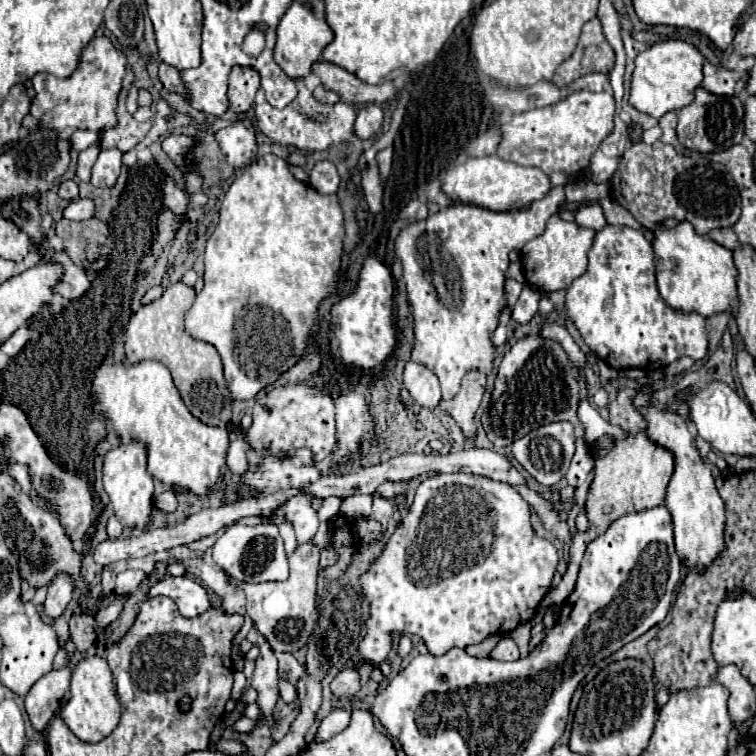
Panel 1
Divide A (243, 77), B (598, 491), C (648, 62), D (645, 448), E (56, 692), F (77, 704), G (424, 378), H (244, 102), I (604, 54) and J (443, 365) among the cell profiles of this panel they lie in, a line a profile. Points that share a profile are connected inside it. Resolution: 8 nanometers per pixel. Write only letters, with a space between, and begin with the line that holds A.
A H
B D
C
E
F
G
I
J

